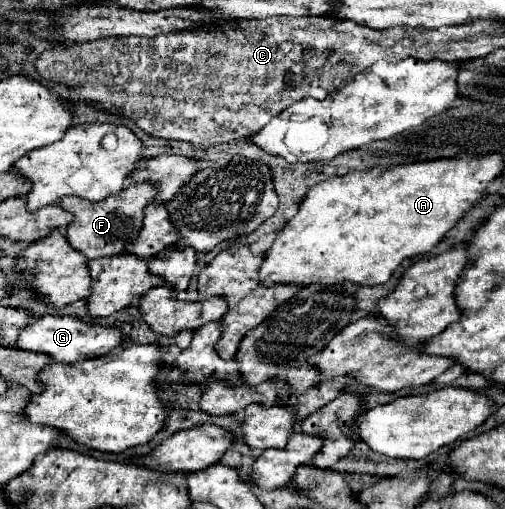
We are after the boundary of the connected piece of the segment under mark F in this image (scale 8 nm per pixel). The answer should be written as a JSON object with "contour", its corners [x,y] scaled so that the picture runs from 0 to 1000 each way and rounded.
{"contour":[[[259,361],[232,385],[220,385],[200,401],[176,401],[176,393],[152,393],[152,385],[129,385],[113,397],[125,413],[145,420],[129,468],[172,511],[240,499],[244,487],[271,468],[283,440],[283,409],[295,397],[303,397],[303,389],[307,389],[303,361]]]}

